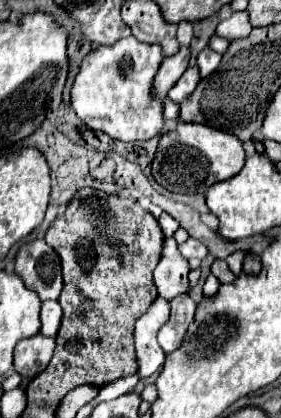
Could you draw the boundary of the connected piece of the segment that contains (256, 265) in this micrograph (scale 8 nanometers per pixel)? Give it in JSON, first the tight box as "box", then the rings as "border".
{"box":[244,252,260,274],"border":[[[248,252],[244,258],[244,272],[246,274],[258,274],[260,272],[260,256],[254,252]]]}

